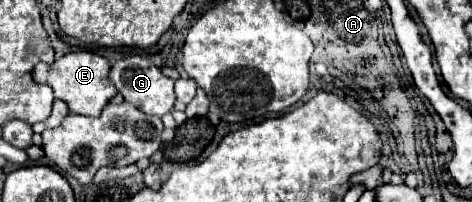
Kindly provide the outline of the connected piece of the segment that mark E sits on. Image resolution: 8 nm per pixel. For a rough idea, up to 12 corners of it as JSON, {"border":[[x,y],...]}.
{"border":[[81,49],[32,78],[70,112],[98,116],[118,92],[106,58]]}

